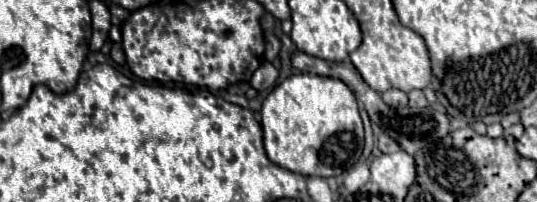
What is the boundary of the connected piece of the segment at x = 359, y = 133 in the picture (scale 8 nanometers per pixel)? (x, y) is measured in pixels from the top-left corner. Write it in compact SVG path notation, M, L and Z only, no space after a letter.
M293 74L275 86L261 110L263 142L271 162L303 176L339 176L363 152L363 124L353 92L335 78Z

